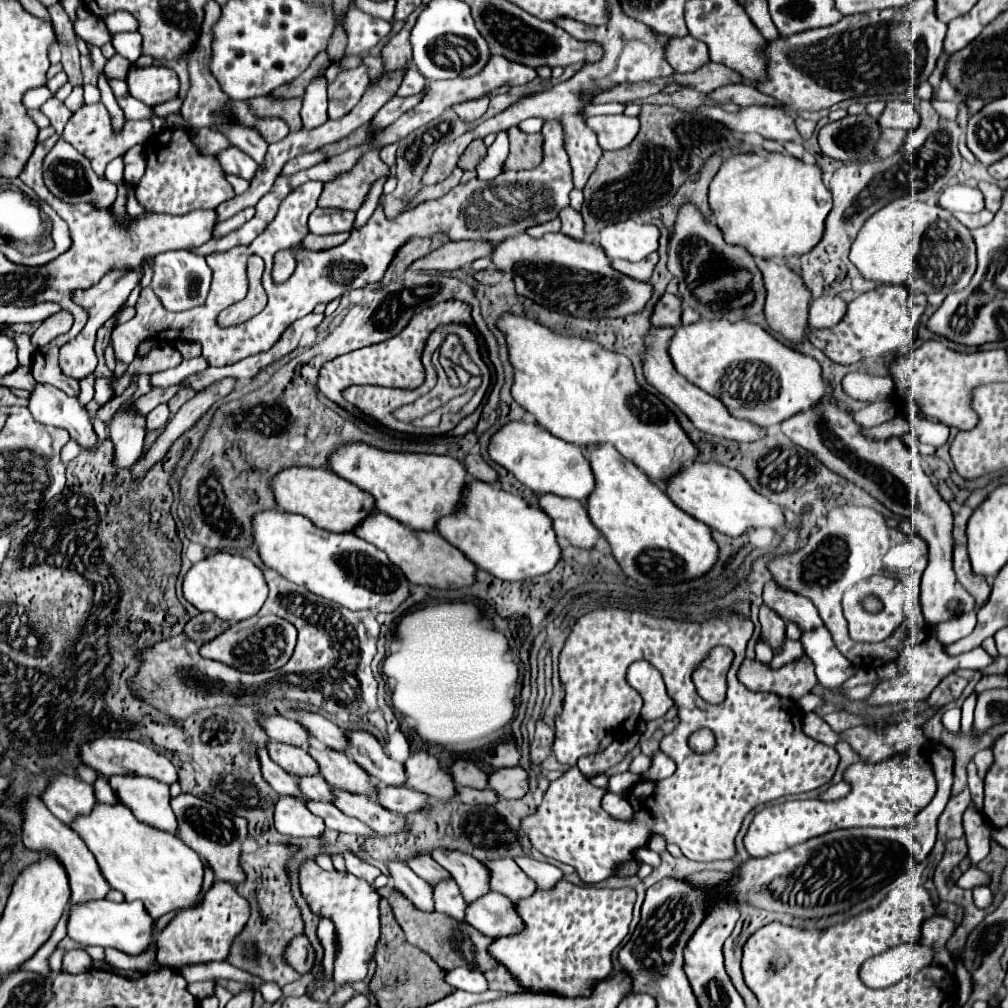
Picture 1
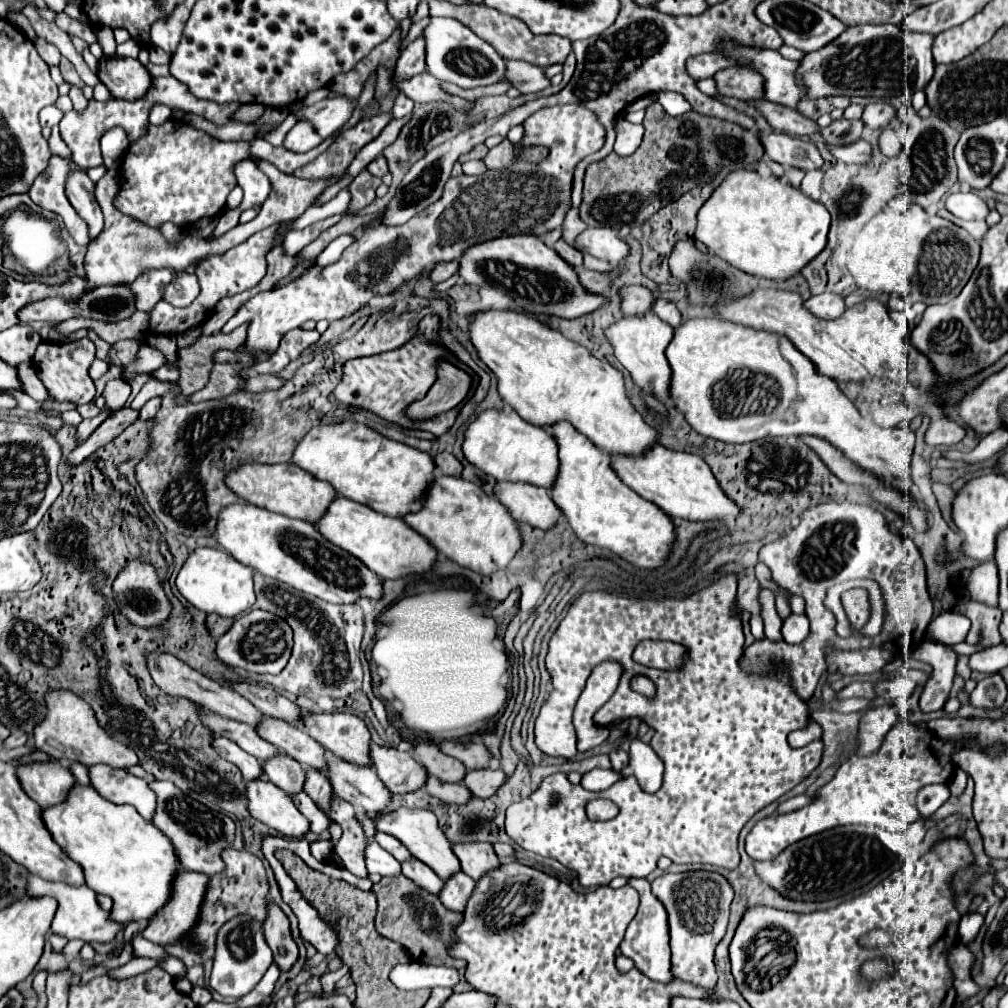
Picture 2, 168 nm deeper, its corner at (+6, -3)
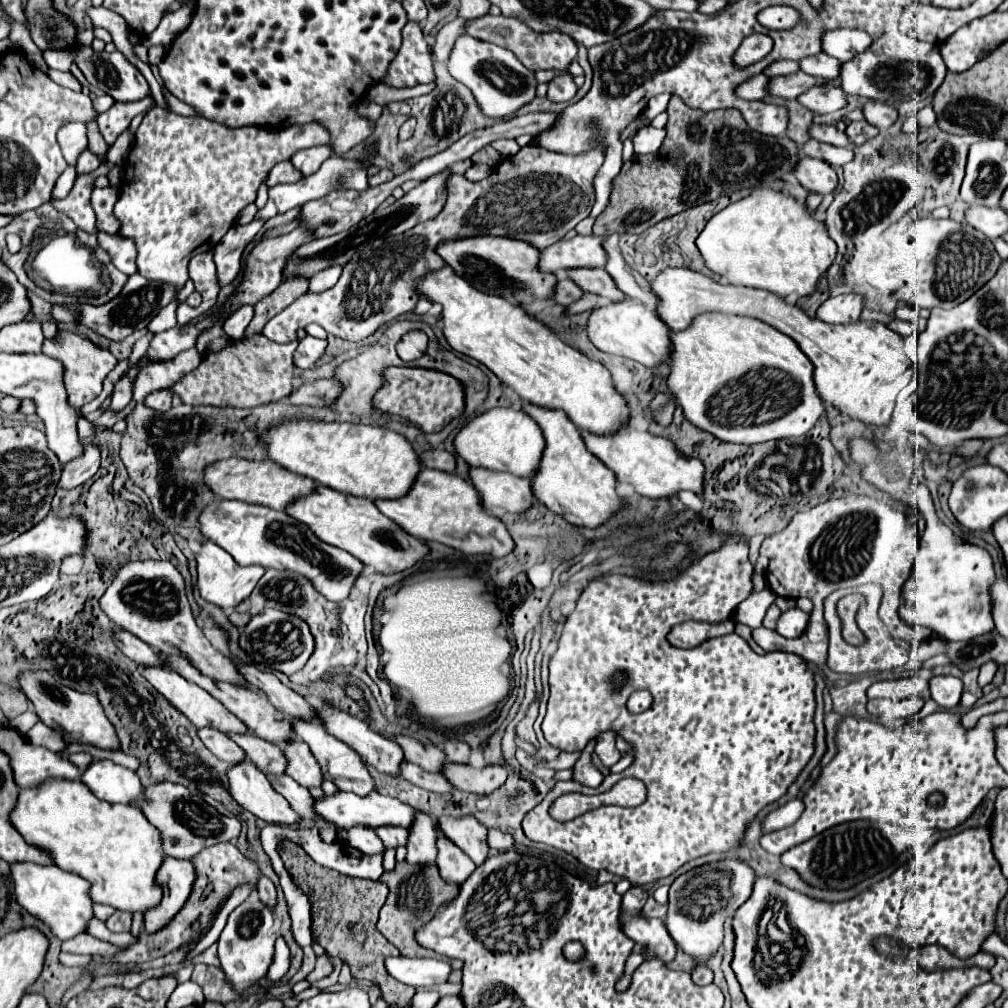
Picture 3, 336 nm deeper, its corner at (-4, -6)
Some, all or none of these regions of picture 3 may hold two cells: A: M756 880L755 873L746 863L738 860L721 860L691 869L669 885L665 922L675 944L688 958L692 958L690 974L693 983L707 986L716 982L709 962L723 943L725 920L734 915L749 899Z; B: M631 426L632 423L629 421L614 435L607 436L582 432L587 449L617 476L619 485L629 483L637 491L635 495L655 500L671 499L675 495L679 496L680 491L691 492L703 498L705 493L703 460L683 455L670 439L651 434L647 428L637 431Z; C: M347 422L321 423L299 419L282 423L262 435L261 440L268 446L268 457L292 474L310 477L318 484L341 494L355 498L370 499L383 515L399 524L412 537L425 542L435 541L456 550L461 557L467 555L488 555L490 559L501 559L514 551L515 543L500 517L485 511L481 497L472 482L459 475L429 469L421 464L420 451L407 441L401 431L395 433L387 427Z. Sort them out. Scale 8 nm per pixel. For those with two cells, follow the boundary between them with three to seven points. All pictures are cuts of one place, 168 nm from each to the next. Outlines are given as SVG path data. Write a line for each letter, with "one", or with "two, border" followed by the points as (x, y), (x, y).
A: one
B: one
C: two, border (424, 467), (418, 472), (412, 486), (402, 497), (373, 501)

